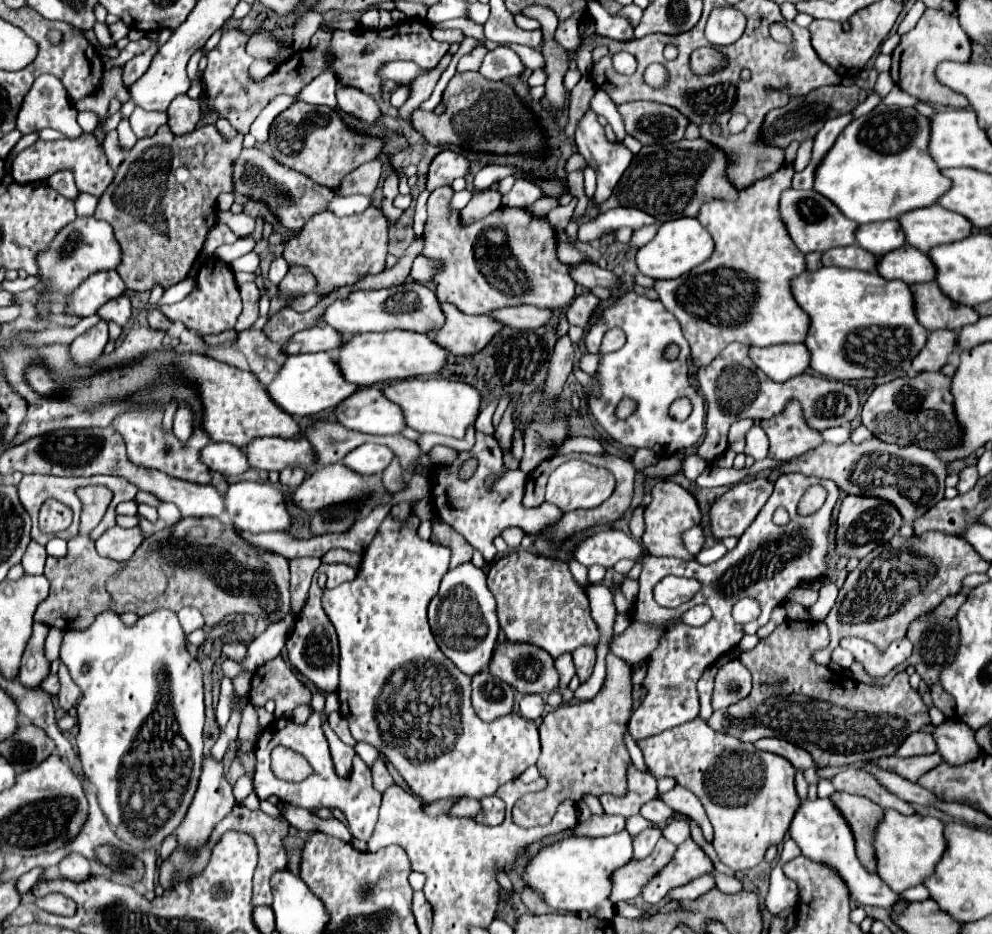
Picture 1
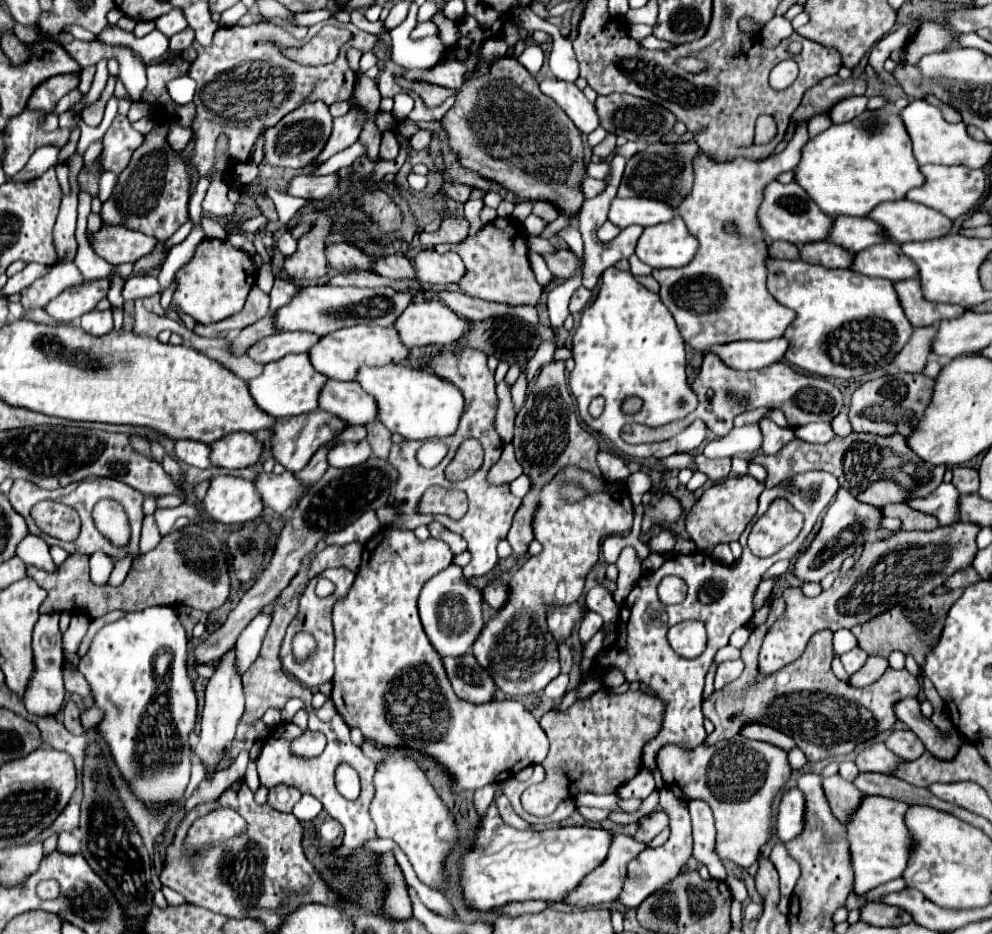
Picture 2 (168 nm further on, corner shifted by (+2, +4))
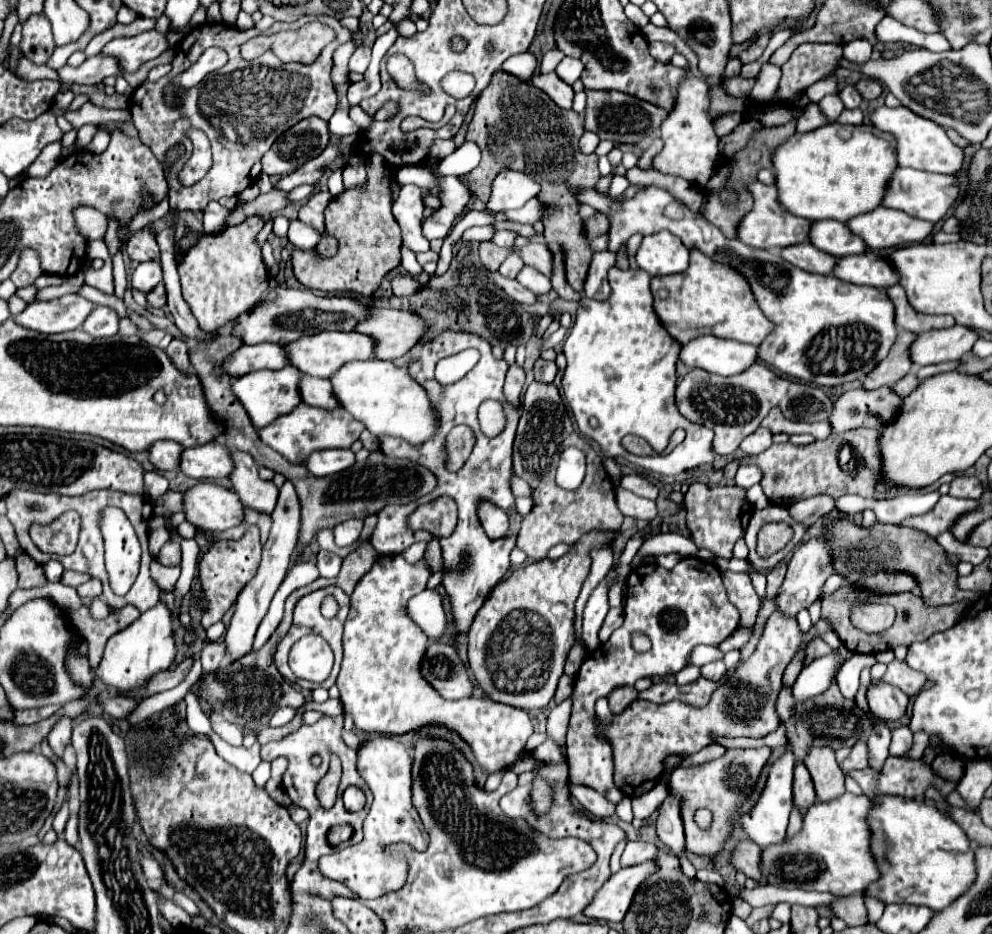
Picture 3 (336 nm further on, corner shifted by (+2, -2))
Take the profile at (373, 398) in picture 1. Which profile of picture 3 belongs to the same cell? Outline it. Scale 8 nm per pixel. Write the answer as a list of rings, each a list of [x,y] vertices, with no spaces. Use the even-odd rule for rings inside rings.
[[[304,376],[302,378],[302,400],[308,406],[316,406],[324,410],[336,410],[342,406],[332,392],[330,380],[324,380],[324,378]]]

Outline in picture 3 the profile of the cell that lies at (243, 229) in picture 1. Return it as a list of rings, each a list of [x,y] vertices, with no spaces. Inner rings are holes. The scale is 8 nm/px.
[[[324,16],[324,24],[330,26],[336,32],[336,40],[328,44],[322,52],[322,56],[310,64],[282,64],[282,62],[246,62],[240,56],[240,46],[250,40],[252,36],[258,36],[260,32],[255,28],[238,30],[228,28],[222,24],[204,24],[190,32],[190,36],[184,36],[180,44],[176,46],[176,58],[172,62],[172,72],[158,82],[144,82],[134,90],[130,96],[130,112],[134,118],[134,126],[140,132],[140,140],[148,144],[158,160],[164,158],[164,152],[174,142],[182,142],[185,153],[180,157],[170,170],[168,184],[170,184],[170,208],[174,210],[204,210],[208,202],[220,200],[222,196],[236,196],[250,184],[254,184],[256,176],[260,174],[260,158],[264,152],[270,150],[274,140],[292,128],[296,122],[318,116],[322,120],[330,120],[330,116],[336,110],[336,90],[332,84],[332,54],[338,46],[350,42],[352,34],[348,28],[344,28],[338,20]],[[206,46],[224,48],[228,54],[228,62],[224,68],[210,72],[198,86],[190,88],[186,92],[186,98],[178,108],[168,106],[164,100],[164,86],[176,78],[182,70],[190,68],[200,54],[206,50]],[[198,128],[204,130],[210,144],[214,162],[210,172],[192,186],[182,186],[178,180],[178,174],[191,156],[193,145],[188,138],[188,130]]]

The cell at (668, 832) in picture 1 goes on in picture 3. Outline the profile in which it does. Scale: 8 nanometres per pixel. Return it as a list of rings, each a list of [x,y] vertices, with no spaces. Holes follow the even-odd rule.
[[[630,840],[626,844],[624,854],[622,854],[622,866],[634,866],[634,864],[652,860],[656,854],[658,854],[658,846],[656,844],[642,842],[642,840],[636,840],[636,842]]]

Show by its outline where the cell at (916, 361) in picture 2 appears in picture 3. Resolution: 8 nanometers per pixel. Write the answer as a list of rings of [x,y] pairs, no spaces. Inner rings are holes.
[[[900,330],[898,340],[896,340],[894,348],[890,350],[890,356],[886,356],[886,360],[882,360],[882,364],[878,364],[878,368],[874,368],[874,372],[870,372],[870,376],[866,376],[866,380],[864,380],[866,390],[874,390],[880,386],[894,386],[900,378],[904,378],[912,370],[910,346],[912,346],[914,338],[916,338],[914,332]]]

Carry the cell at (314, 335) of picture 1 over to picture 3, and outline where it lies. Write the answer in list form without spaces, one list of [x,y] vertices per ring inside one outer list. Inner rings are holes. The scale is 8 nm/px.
[[[254,344],[254,346],[242,346],[232,356],[224,360],[224,372],[238,378],[246,372],[270,368],[278,370],[288,364],[286,348],[282,344]]]

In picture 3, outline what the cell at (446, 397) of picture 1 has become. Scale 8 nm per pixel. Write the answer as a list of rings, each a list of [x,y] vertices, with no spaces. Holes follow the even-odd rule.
[[[376,358],[366,362],[356,360],[342,366],[338,376],[330,378],[330,382],[334,386],[334,394],[342,400],[342,408],[360,420],[374,436],[394,436],[420,446],[440,428],[440,416],[432,406],[428,392],[408,374],[406,368],[398,368],[392,362]]]

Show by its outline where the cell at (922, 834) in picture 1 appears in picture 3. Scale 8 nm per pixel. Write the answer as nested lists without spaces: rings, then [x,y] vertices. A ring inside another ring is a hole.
[[[848,792],[830,804],[816,802],[810,806],[802,818],[802,830],[792,840],[762,850],[762,872],[766,872],[768,882],[782,888],[830,892],[836,896],[864,892],[882,876],[870,852],[872,832],[866,818],[872,808],[874,804],[868,796]]]

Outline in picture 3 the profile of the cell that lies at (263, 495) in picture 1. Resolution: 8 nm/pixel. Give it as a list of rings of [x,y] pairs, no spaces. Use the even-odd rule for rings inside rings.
[[[200,482],[184,494],[184,514],[206,532],[224,532],[244,522],[244,504],[234,490]]]

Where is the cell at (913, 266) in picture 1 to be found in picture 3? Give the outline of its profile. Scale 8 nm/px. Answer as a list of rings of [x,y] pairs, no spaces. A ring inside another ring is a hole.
[[[872,252],[840,258],[836,262],[834,276],[844,282],[866,284],[876,288],[890,288],[900,282],[900,274],[892,268],[892,264]]]

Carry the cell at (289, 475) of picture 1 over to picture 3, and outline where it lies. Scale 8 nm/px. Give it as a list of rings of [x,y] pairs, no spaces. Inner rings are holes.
[[[300,404],[290,412],[290,416],[282,416],[282,420],[274,420],[274,424],[268,424],[260,430],[260,438],[264,444],[280,452],[290,464],[306,464],[306,458],[316,450],[328,450],[328,448],[350,448],[354,440],[358,440],[360,432],[364,430],[364,424],[354,420],[350,412],[338,408],[334,412],[326,412],[322,408],[310,408],[308,404]]]

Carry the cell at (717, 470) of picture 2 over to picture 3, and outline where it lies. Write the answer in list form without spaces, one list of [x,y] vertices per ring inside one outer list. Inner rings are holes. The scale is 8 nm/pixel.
[[[858,428],[854,432],[844,434],[832,434],[828,440],[818,440],[808,446],[794,446],[790,442],[786,444],[772,444],[766,452],[756,456],[744,456],[736,458],[740,466],[752,464],[762,470],[762,488],[764,494],[772,504],[788,508],[790,504],[796,504],[800,500],[812,498],[816,494],[830,494],[830,496],[846,496],[856,494],[862,498],[874,498],[874,500],[892,500],[896,496],[916,496],[916,494],[928,494],[940,488],[944,482],[934,482],[926,488],[904,488],[904,486],[886,486],[880,490],[882,484],[882,454],[880,454],[880,432],[874,428]]]

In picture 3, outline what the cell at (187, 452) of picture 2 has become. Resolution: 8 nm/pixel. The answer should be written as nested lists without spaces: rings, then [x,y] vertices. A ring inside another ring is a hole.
[[[158,442],[148,450],[156,470],[178,470],[184,446],[178,442]]]

